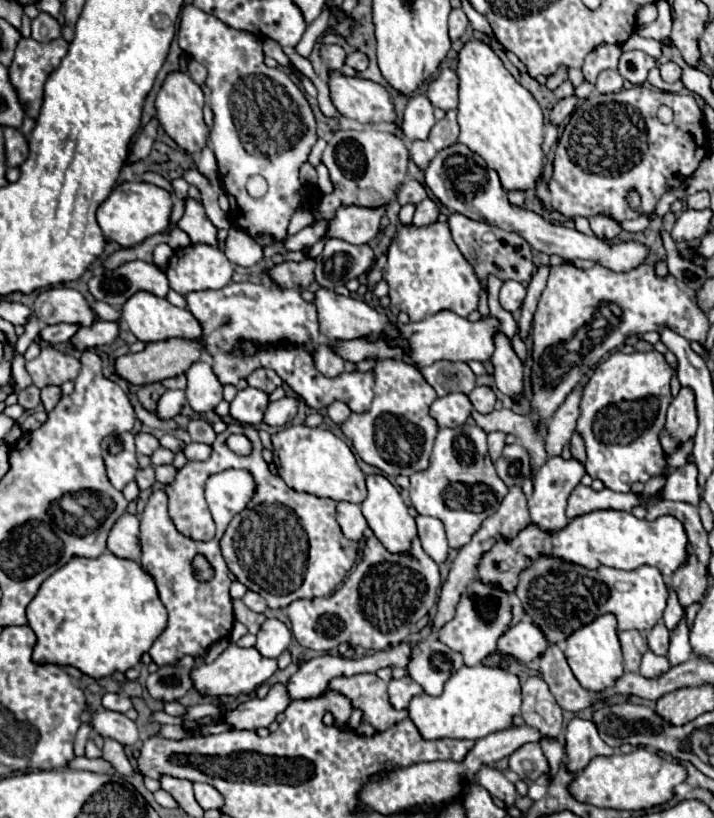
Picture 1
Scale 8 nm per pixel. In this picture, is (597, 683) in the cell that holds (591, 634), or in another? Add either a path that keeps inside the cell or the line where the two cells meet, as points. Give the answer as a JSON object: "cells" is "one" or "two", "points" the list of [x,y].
{"cells":"one","points":[[596,659]]}

